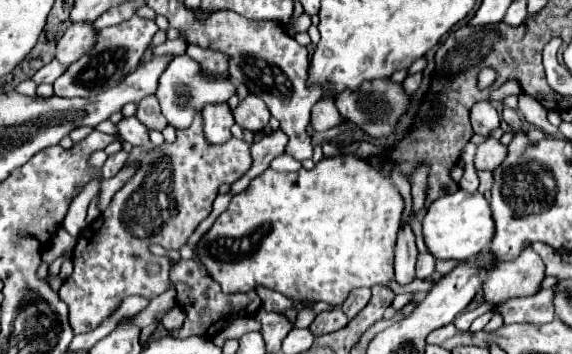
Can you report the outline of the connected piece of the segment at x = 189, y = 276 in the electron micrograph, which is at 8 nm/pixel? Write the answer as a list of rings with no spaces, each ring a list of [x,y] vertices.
[[[179,260],[175,264],[175,270],[171,262],[169,278],[177,288],[177,304],[185,312],[185,324],[179,330],[171,332],[171,336],[175,338],[187,338],[187,336],[211,338],[215,330],[223,330],[223,318],[231,314],[253,314],[261,306],[261,300],[253,290],[245,294],[223,294],[223,290],[219,290],[219,284],[211,280],[207,270],[203,270],[203,266],[199,266],[199,262],[195,260]]]

